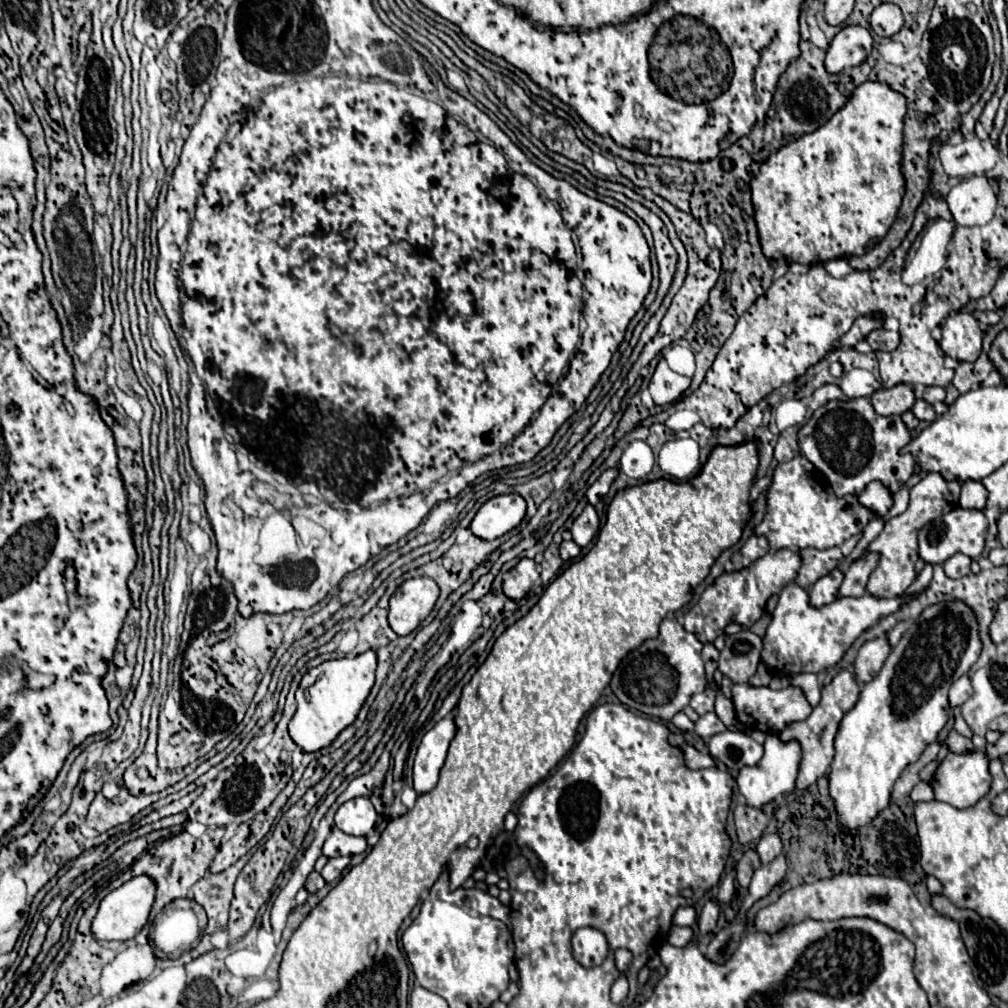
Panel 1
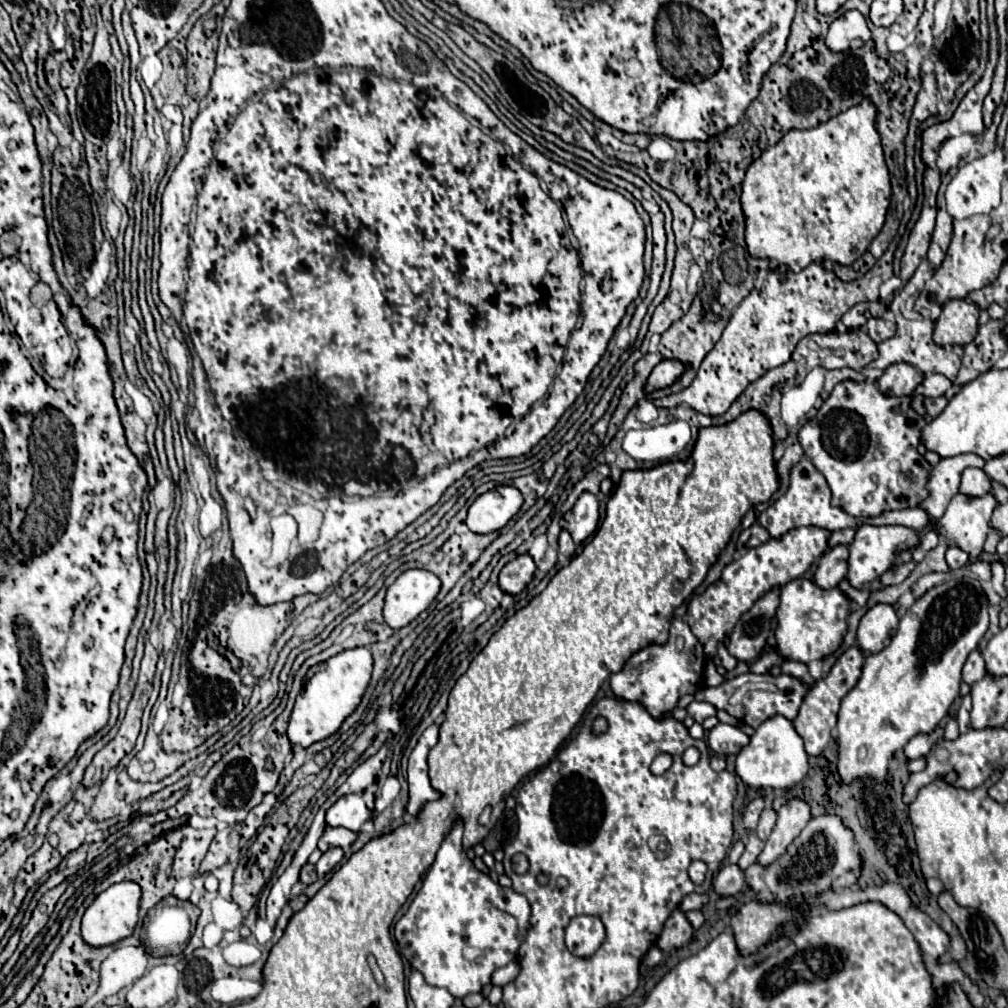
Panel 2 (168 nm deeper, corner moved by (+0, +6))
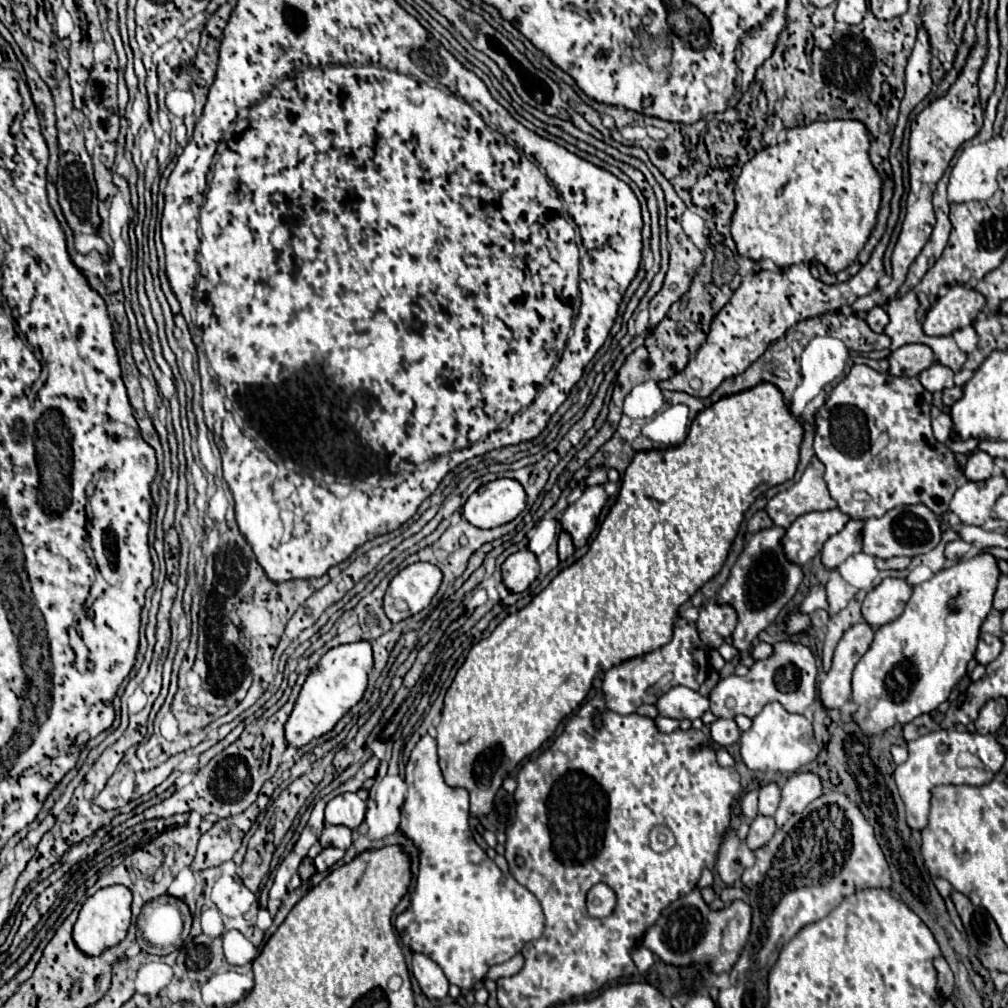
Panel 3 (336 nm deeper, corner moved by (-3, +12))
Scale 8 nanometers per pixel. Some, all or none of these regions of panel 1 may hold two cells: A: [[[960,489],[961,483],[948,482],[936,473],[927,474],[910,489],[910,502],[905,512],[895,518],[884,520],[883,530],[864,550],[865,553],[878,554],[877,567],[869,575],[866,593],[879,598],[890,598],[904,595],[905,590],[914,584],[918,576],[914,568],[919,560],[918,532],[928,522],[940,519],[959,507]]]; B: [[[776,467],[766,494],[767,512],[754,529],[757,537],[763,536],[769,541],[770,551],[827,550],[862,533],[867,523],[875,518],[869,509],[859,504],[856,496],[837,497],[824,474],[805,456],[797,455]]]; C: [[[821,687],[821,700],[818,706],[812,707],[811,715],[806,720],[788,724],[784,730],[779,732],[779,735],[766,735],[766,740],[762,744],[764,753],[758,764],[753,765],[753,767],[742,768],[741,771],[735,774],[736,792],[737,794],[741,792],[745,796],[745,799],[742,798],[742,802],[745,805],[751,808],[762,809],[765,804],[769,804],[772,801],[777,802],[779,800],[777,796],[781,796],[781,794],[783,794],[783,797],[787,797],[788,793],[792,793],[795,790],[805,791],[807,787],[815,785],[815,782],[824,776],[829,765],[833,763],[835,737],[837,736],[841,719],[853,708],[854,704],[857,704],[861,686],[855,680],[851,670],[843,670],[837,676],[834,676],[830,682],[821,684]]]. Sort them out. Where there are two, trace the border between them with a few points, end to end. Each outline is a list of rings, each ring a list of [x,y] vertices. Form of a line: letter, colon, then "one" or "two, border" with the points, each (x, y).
A: one
B: one
C: two, border (778, 735), (784, 742), (794, 740), (800, 748), (800, 760), (795, 776), (796, 789)

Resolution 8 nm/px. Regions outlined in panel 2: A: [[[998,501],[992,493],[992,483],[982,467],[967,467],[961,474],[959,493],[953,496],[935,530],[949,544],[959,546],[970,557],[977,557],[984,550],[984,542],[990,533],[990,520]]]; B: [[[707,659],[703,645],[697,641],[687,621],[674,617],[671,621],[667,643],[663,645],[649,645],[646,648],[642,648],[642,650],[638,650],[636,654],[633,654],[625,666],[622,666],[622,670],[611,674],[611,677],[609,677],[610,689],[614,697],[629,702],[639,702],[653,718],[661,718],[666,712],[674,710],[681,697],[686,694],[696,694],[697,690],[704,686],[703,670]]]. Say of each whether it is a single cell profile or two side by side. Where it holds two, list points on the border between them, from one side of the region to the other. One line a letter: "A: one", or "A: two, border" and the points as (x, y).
A: two, border (959, 492), (961, 491), (969, 496), (991, 493)
B: one

